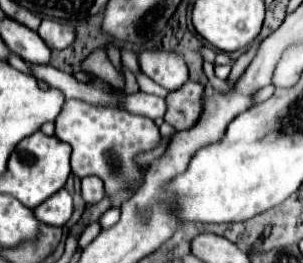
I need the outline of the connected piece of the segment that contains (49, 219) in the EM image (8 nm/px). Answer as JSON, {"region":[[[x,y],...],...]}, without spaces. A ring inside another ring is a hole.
{"region":[[[61,189],[53,197],[49,197],[49,201],[43,201],[41,205],[37,205],[37,209],[33,209],[33,213],[35,213],[37,221],[41,221],[45,225],[63,227],[71,219],[73,199],[65,189]]]}

